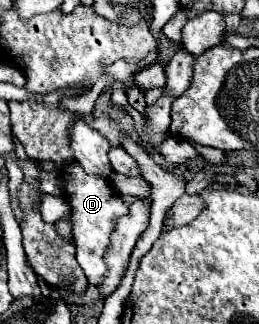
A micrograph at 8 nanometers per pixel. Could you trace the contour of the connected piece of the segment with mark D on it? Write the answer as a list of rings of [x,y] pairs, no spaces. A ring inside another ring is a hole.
[[[70,162],[62,170],[66,200],[72,210],[72,232],[74,232],[74,244],[76,259],[82,266],[88,282],[92,286],[100,286],[100,278],[104,278],[104,250],[108,248],[108,238],[112,236],[112,226],[116,224],[116,218],[122,218],[128,214],[128,204],[114,192],[110,184],[106,184],[102,178],[94,178],[92,174],[86,174],[78,162]]]

